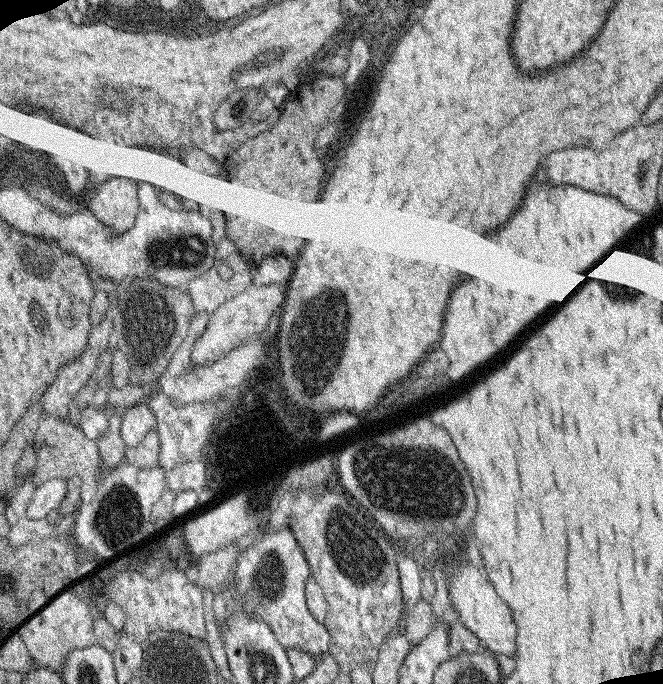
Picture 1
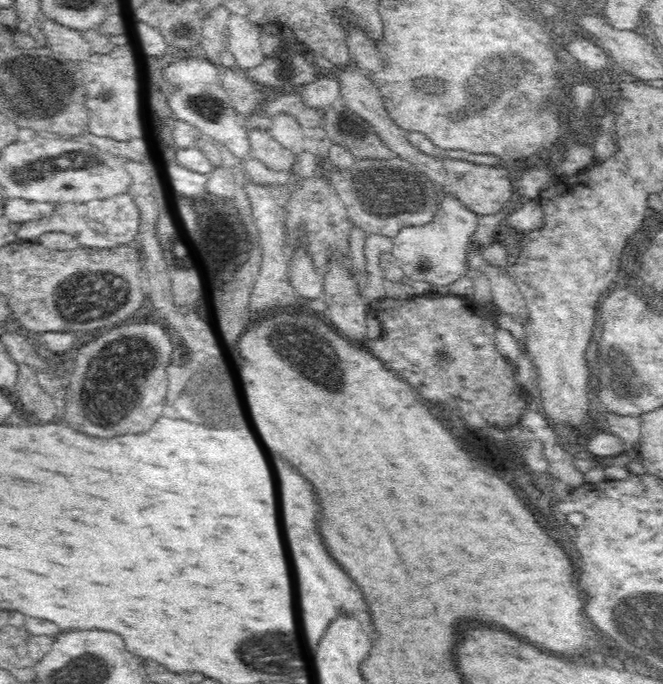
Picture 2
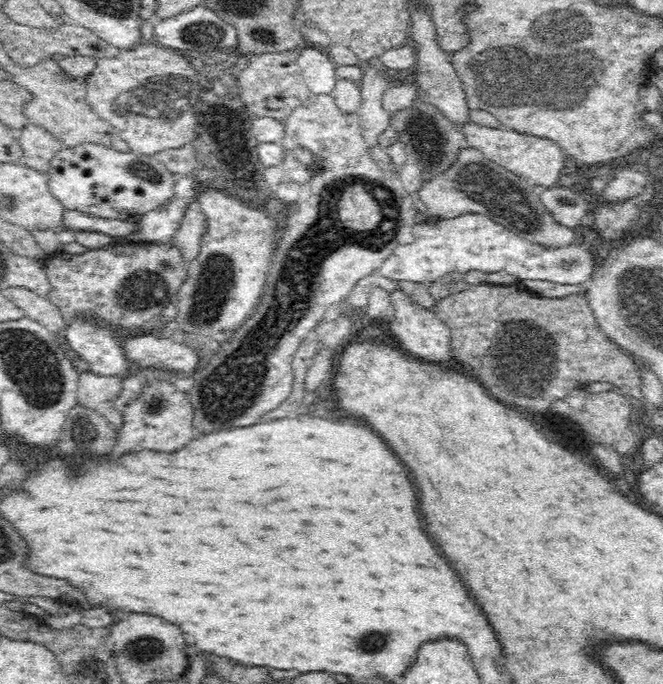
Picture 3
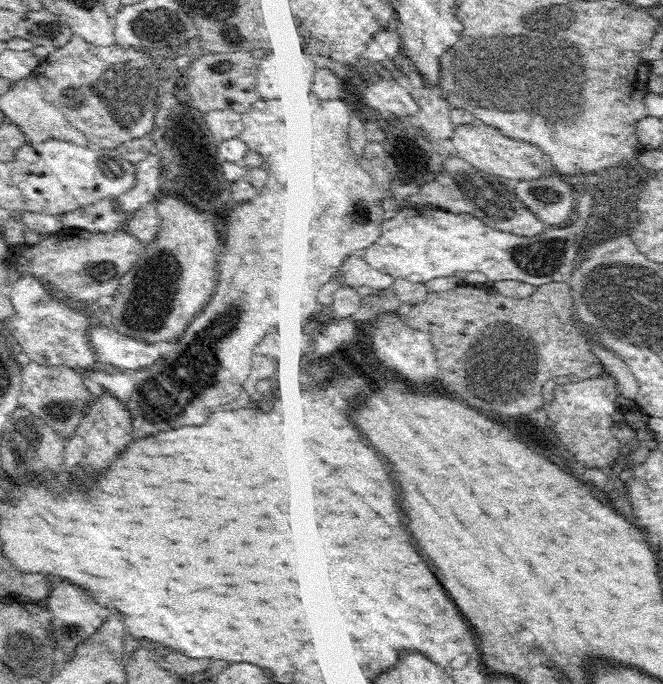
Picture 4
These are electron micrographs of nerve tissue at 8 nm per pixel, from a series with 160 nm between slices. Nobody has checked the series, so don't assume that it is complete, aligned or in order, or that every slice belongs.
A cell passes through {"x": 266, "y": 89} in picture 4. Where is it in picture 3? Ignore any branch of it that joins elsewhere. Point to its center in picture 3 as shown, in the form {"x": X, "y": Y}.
{"x": 319, "y": 71}

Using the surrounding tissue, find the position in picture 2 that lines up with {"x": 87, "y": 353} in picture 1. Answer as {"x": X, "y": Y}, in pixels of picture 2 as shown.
{"x": 379, "y": 123}

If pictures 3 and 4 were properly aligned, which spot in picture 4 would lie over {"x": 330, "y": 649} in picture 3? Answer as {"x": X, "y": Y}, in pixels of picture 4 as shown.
{"x": 277, "y": 648}

